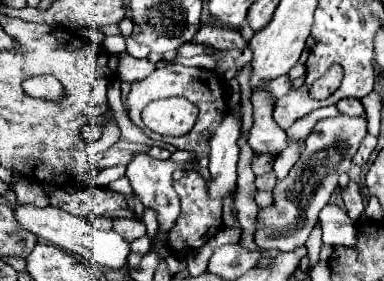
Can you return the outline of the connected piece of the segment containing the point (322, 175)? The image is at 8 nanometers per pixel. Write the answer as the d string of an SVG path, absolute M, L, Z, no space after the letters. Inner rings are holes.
M337 116L337 118L323 118L315 124L311 134L305 140L305 152L301 154L299 162L289 170L289 174L277 182L273 188L273 204L269 208L259 208L257 212L257 228L255 228L255 244L261 250L279 250L291 252L305 244L311 228L317 222L321 208L329 202L333 190L337 188L337 178L341 172L347 172L351 166L351 158L359 148L359 142L367 134L367 118L351 118L351 116ZM291 192L305 192L301 202L291 200ZM275 230L281 230L283 236L273 236Z

